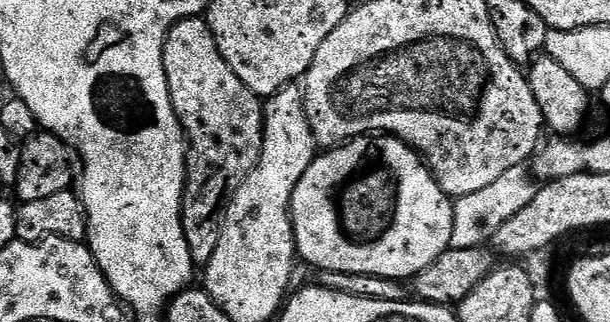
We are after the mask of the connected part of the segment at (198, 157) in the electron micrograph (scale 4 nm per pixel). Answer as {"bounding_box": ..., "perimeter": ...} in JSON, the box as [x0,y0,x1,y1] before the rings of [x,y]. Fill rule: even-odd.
{"bounding_box":[162,18,263,265],"perimeter":[[[205,18],[181,19],[166,34],[166,44],[162,50],[164,73],[170,90],[170,100],[178,123],[182,126],[188,144],[186,157],[186,193],[182,201],[182,228],[188,241],[188,249],[192,253],[195,265],[205,265],[212,261],[212,253],[216,253],[216,245],[220,245],[222,224],[234,194],[244,185],[244,181],[254,171],[262,152],[262,113],[263,100],[224,61],[216,41],[212,37],[212,29]]]}

